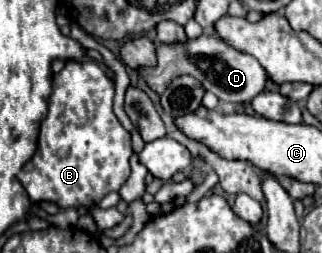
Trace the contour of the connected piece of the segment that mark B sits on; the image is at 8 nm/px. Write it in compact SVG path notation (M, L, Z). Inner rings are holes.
M69 60L65 68L53 76L53 94L49 98L49 112L47 118L41 122L39 146L35 156L19 170L17 178L27 190L33 202L55 202L59 208L79 208L79 206L93 206L99 204L101 198L113 190L119 190L131 174L129 158L131 150L131 134L121 126L117 116L113 114L113 96L115 84L105 74L105 70L87 60Z

